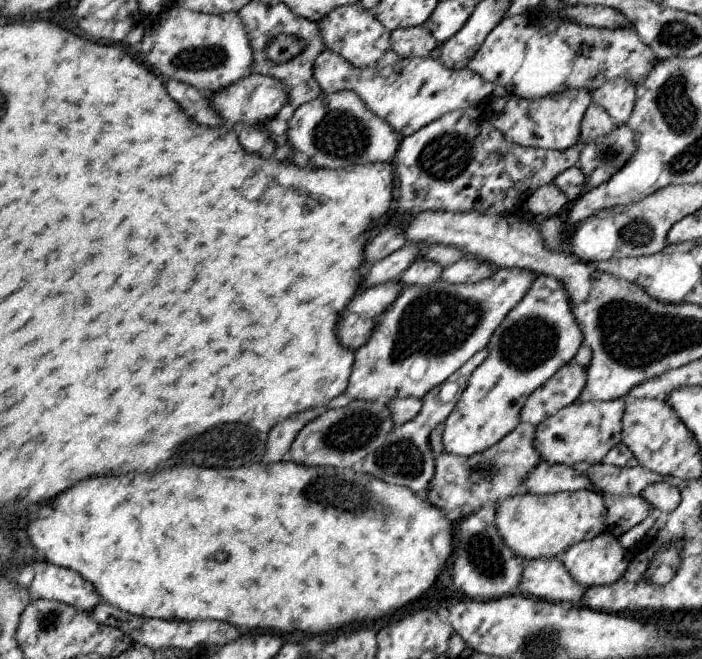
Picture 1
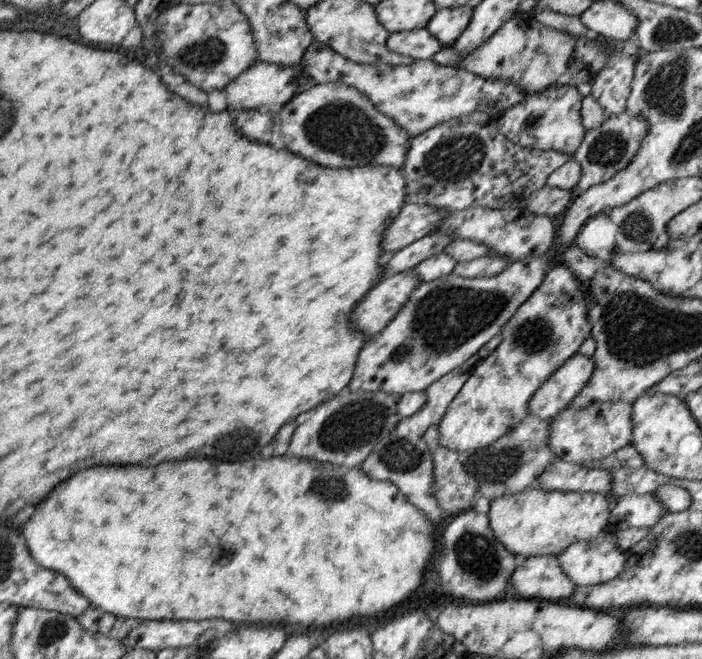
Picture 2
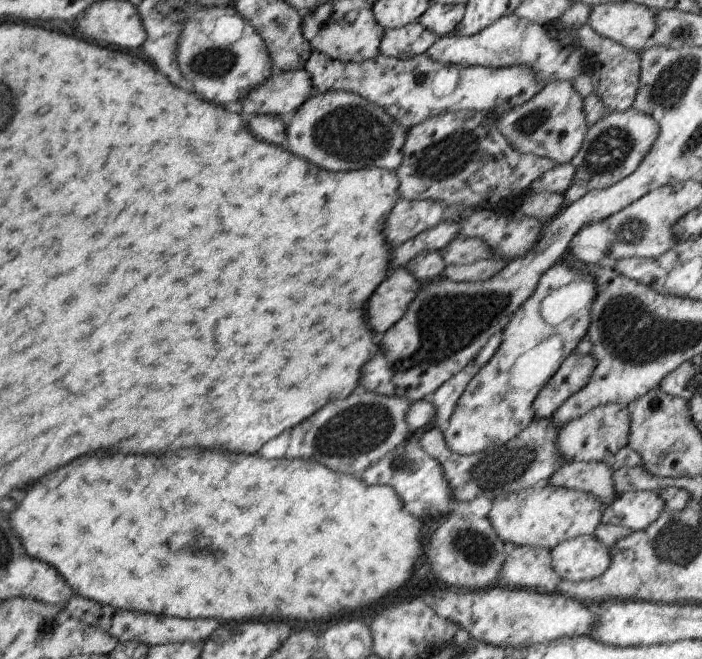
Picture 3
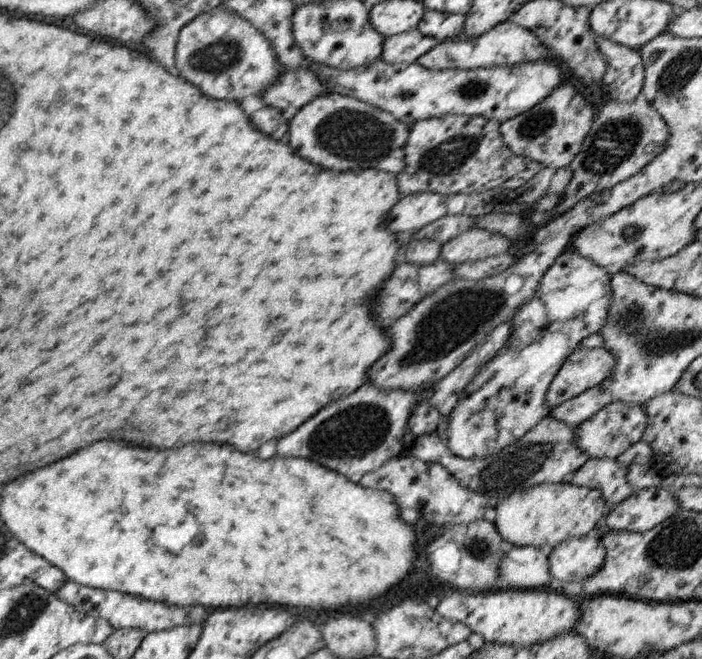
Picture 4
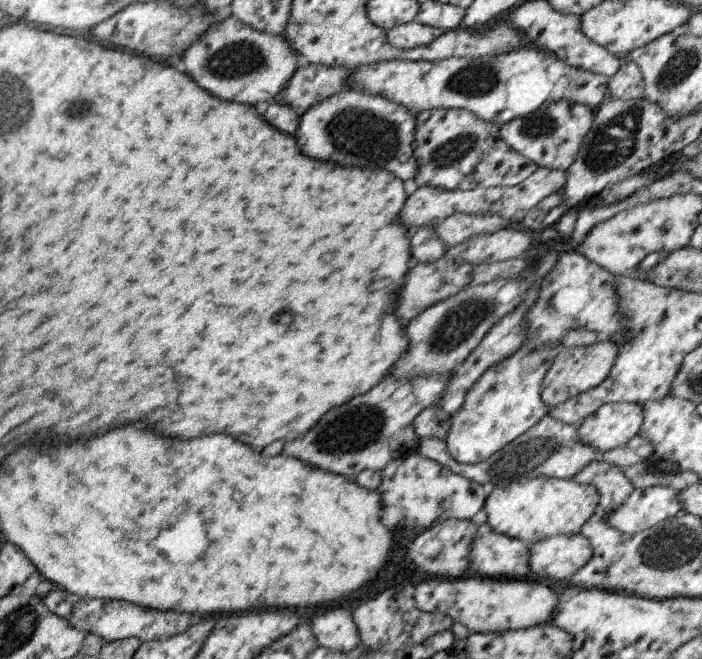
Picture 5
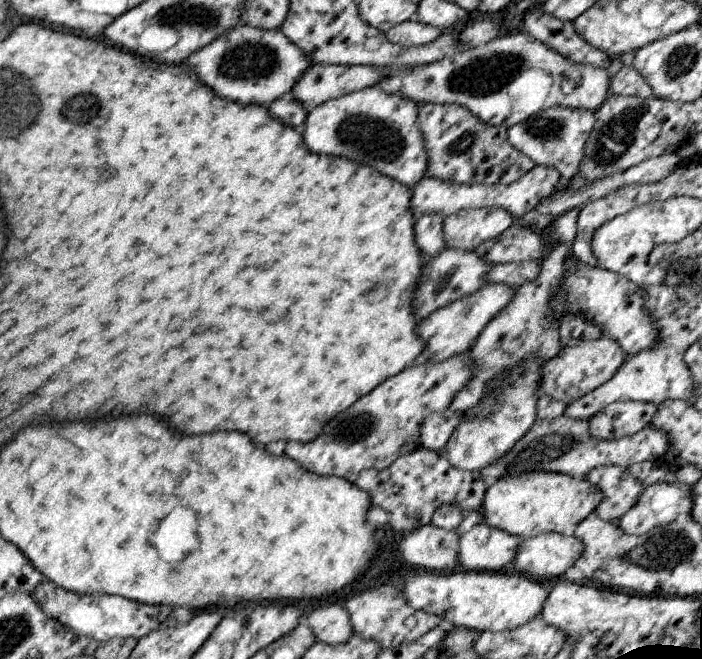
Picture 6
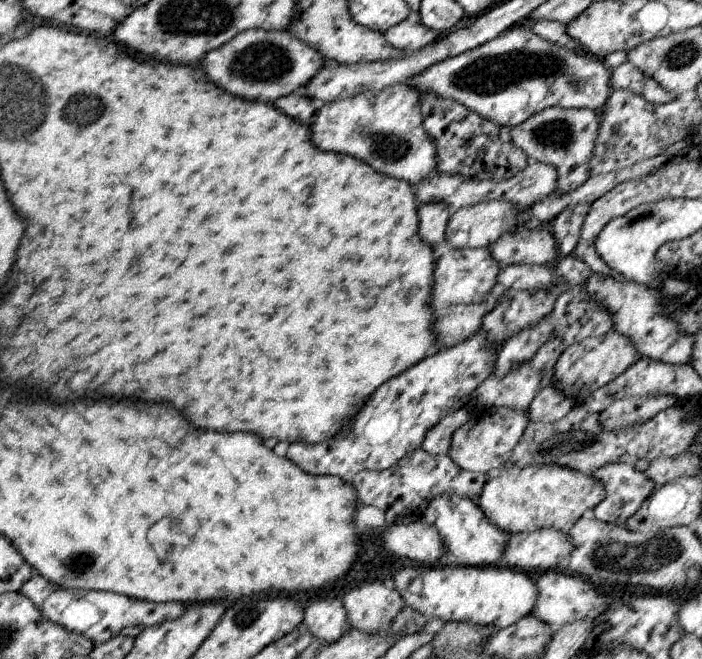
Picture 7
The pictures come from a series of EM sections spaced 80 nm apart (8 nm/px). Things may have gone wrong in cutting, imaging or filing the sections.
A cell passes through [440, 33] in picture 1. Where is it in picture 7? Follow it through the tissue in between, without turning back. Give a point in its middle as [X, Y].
[440, 12]

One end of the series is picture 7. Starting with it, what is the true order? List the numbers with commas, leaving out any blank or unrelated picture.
7, 6, 5, 4, 3, 2, 1

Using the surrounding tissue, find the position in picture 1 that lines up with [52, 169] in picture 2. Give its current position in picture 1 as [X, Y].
[48, 159]

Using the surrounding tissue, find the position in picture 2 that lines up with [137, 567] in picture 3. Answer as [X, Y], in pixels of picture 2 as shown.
[140, 572]

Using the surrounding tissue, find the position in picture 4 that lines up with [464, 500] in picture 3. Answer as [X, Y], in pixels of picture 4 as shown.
[471, 505]

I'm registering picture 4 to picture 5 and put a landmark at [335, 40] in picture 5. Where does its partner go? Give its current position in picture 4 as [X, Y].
[334, 44]

